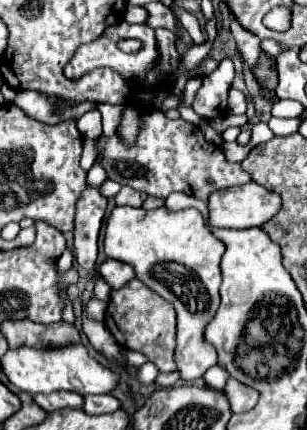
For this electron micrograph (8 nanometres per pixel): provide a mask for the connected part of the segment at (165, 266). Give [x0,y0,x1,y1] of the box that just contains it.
[104,207,224,381]

